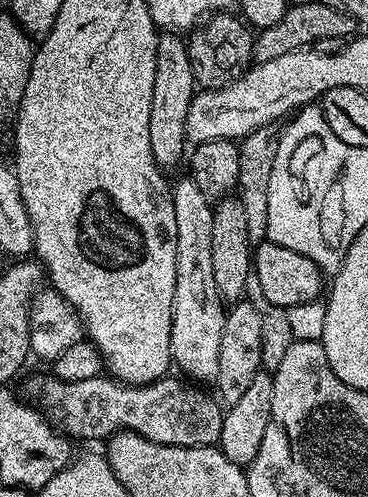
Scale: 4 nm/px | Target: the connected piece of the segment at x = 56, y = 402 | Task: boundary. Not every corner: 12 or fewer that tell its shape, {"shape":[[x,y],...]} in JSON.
{"shape":[[185,378],[66,383],[21,394],[71,440],[135,431],[213,447],[223,404]]}

